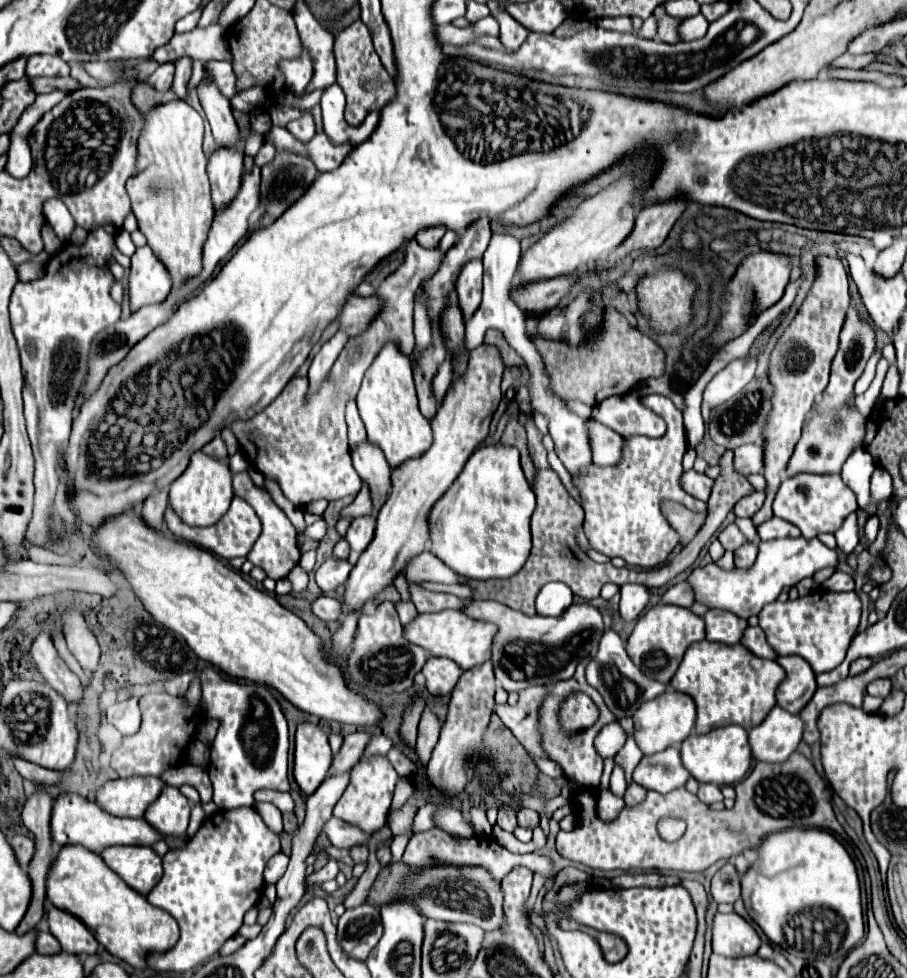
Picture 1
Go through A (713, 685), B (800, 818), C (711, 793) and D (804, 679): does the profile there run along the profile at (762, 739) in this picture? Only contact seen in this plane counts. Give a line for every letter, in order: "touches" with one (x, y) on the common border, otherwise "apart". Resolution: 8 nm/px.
A: touches (763, 719)
B: touches (776, 762)
C: apart
D: touches (787, 711)

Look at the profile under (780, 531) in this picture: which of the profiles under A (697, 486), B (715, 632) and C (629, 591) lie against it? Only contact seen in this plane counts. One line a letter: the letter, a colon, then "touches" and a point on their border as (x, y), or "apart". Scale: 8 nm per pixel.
A: apart
B: apart
C: apart

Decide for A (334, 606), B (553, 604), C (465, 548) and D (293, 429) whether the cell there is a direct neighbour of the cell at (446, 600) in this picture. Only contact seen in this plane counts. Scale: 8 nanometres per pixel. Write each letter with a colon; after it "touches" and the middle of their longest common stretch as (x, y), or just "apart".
A: apart
B: apart
C: apart
D: apart

